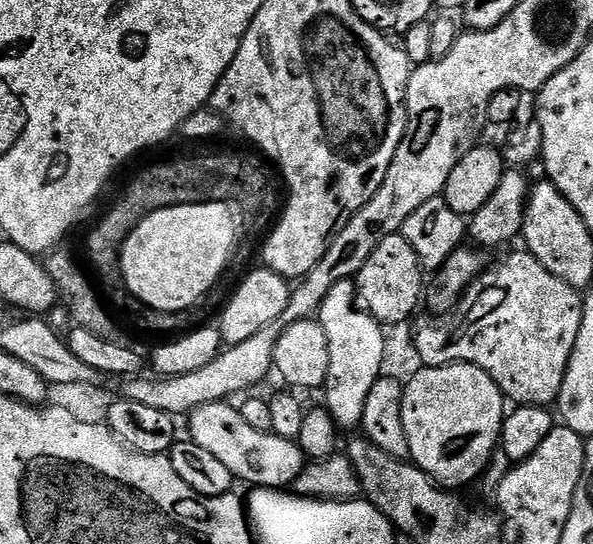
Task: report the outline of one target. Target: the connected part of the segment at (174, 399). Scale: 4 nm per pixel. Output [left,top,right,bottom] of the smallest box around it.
[122,335,274,415]

